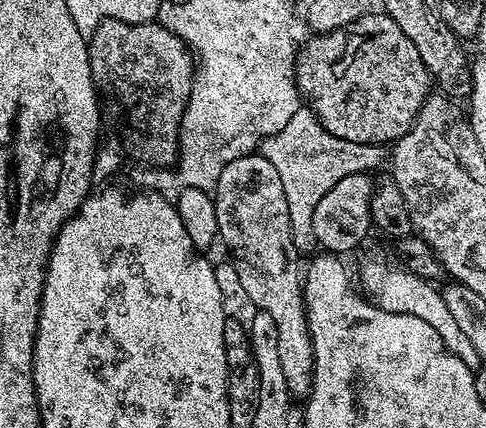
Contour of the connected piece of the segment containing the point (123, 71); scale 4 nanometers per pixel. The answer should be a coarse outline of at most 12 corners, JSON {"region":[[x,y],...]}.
{"region":[[109,18],[94,84],[151,167],[179,156],[192,50],[153,21]]}

